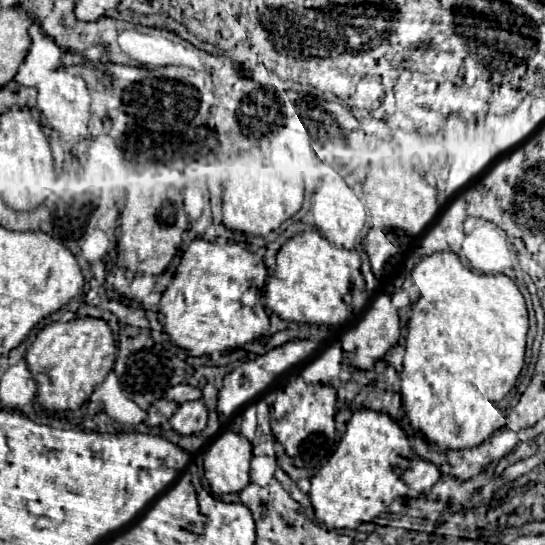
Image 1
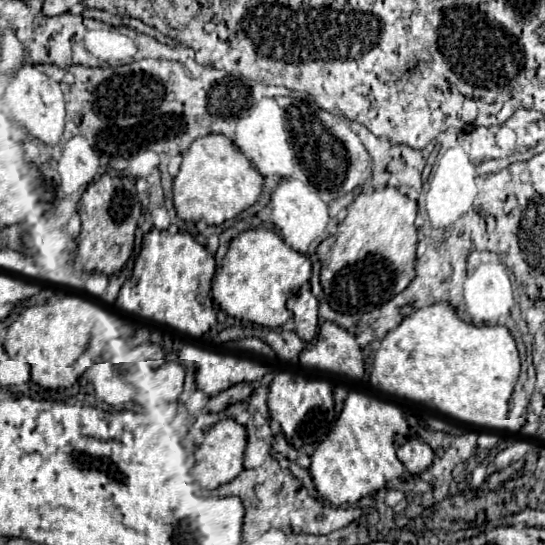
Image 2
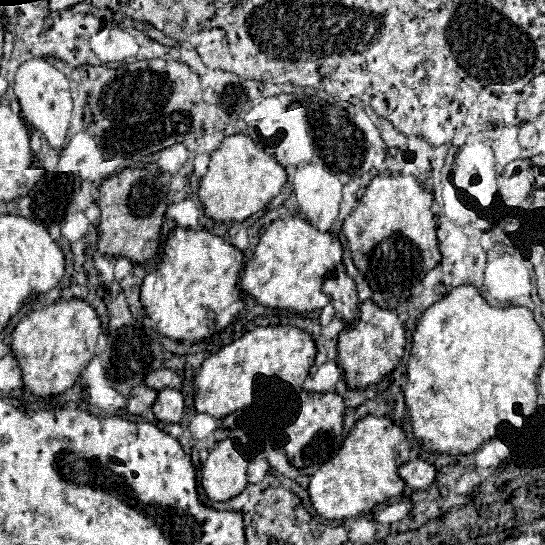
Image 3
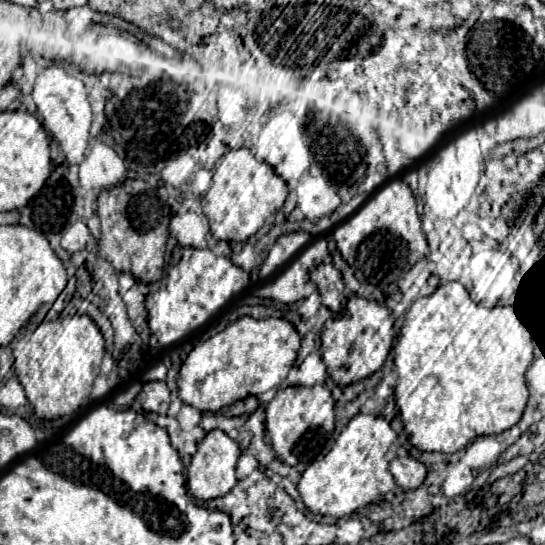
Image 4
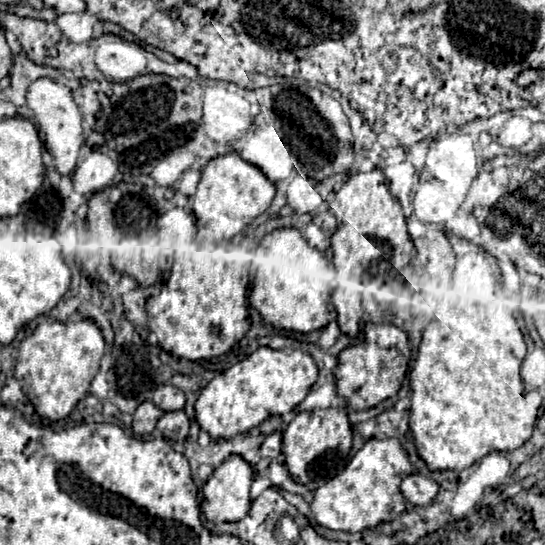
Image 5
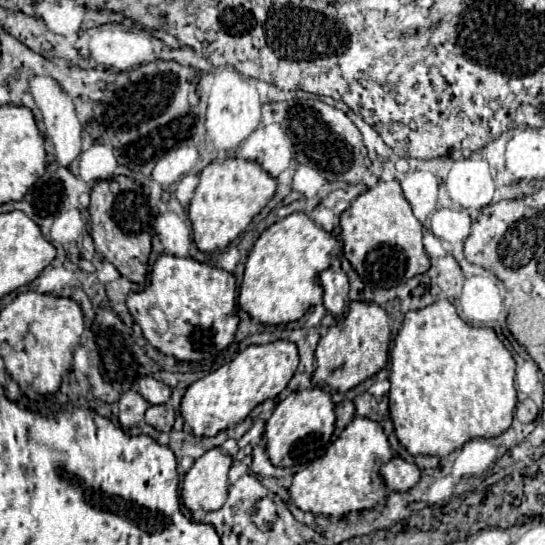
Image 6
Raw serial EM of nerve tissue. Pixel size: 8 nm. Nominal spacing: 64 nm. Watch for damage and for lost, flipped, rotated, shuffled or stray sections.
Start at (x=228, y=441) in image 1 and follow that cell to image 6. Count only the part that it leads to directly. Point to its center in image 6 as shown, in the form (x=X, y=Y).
(x=205, y=486)

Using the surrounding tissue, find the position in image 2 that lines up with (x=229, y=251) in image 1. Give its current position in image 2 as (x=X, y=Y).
(x=180, y=238)

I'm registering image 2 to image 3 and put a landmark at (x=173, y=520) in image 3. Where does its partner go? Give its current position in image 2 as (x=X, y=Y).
(x=173, y=523)

